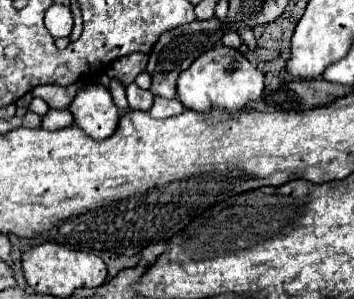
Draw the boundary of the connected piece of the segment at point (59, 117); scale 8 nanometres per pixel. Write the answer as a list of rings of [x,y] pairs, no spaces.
[[[49,110],[43,116],[43,128],[45,130],[61,130],[73,124],[73,114],[69,110]]]

